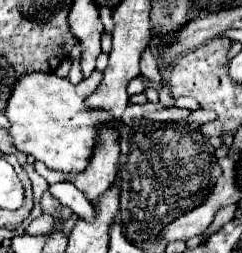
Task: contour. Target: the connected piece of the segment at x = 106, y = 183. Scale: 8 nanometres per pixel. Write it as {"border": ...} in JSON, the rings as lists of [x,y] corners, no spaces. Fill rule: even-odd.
{"border":[[[103,127],[99,131],[99,145],[95,147],[95,155],[91,157],[91,163],[85,173],[81,175],[67,175],[47,169],[43,163],[35,161],[35,171],[41,173],[49,183],[55,181],[71,181],[83,195],[97,203],[113,185],[117,179],[117,159],[119,159],[119,143],[117,143],[117,131],[111,127]]]}

